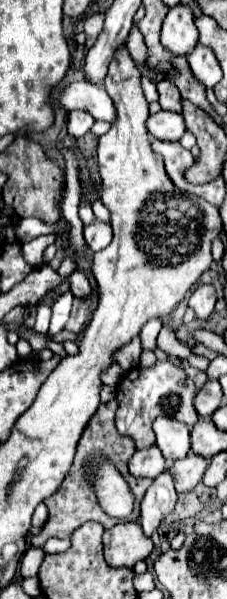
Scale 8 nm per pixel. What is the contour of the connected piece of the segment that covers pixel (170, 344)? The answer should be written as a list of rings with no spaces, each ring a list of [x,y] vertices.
[[[171,313],[169,316],[162,318],[162,322],[165,323],[158,334],[156,347],[169,356],[176,357],[177,359],[189,359],[189,356],[191,355],[190,350],[177,340],[170,327],[170,322],[173,316],[174,313]]]

